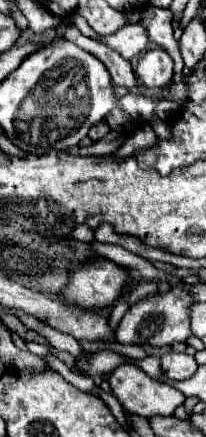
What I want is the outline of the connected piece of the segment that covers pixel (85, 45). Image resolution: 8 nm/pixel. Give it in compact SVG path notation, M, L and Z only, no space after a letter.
M67 26L65 28L65 38L75 42L79 48L91 52L93 56L97 56L105 68L109 70L111 74L111 80L115 86L127 86L131 92L137 90L137 80L135 80L135 74L133 74L133 68L131 68L131 62L121 58L119 52L115 52L113 48L109 48L107 44L103 44L101 40L93 40L93 38L87 38L83 36L77 28L73 26Z

